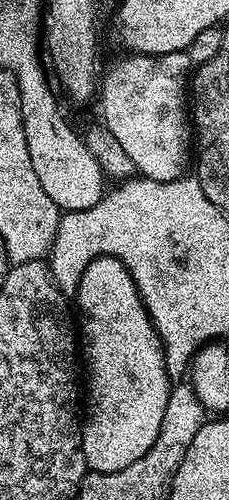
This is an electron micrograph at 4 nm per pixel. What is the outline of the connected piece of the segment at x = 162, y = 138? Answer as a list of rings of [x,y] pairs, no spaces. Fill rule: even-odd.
[[[186,51],[171,54],[136,54],[130,57],[130,118],[126,114],[118,114],[118,110],[110,110],[110,114],[100,114],[105,125],[114,122],[109,128],[114,138],[122,145],[132,160],[135,169],[146,178],[157,182],[167,182],[185,175],[188,158],[192,156],[194,134],[188,111],[188,79],[192,74],[192,63]]]

